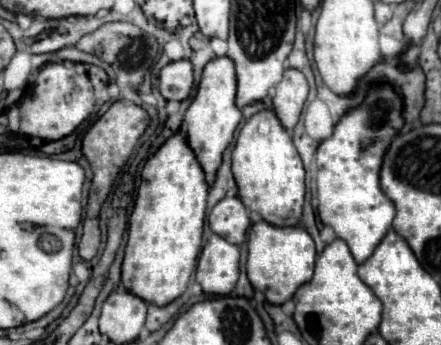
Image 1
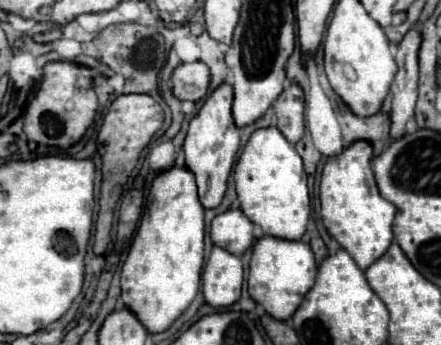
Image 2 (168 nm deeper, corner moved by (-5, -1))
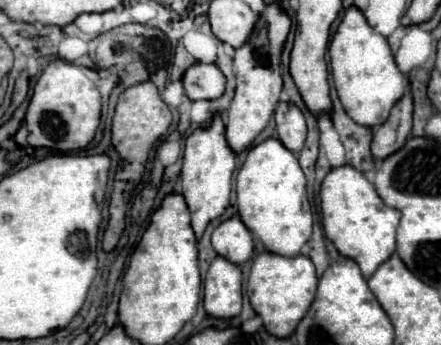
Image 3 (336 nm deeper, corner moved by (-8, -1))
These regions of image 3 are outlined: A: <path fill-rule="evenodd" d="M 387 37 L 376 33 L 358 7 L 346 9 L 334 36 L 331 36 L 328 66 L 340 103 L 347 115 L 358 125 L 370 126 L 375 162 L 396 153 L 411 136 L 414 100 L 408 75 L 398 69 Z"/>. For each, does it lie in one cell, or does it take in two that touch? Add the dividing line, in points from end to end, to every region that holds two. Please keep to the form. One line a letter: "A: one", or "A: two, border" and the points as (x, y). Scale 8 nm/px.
A: two, border (408, 85), (391, 107), (387, 117), (371, 128)

